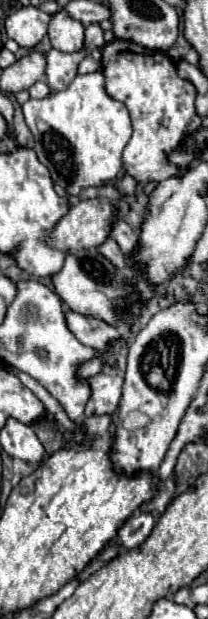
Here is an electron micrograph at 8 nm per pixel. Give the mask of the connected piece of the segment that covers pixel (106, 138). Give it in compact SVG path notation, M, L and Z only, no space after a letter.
M102 71L96 73L86 73L86 75L76 75L74 81L62 89L62 91L52 91L44 99L28 99L22 105L26 125L32 131L36 139L36 155L38 159L50 169L50 177L54 183L64 187L70 195L80 195L84 187L98 187L106 185L108 181L114 181L120 171L122 171L122 151L132 135L132 125L130 125L130 115L126 111L124 103L118 103L116 99L110 99L110 95L104 89L104 75Z

